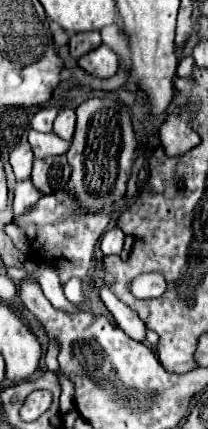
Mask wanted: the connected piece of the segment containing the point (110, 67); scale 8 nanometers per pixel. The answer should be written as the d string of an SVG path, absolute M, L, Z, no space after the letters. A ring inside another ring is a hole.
M100 45L100 47L88 51L88 55L82 55L78 59L78 65L84 71L88 71L90 75L108 79L108 77L116 75L116 71L118 71L118 57L108 45Z

